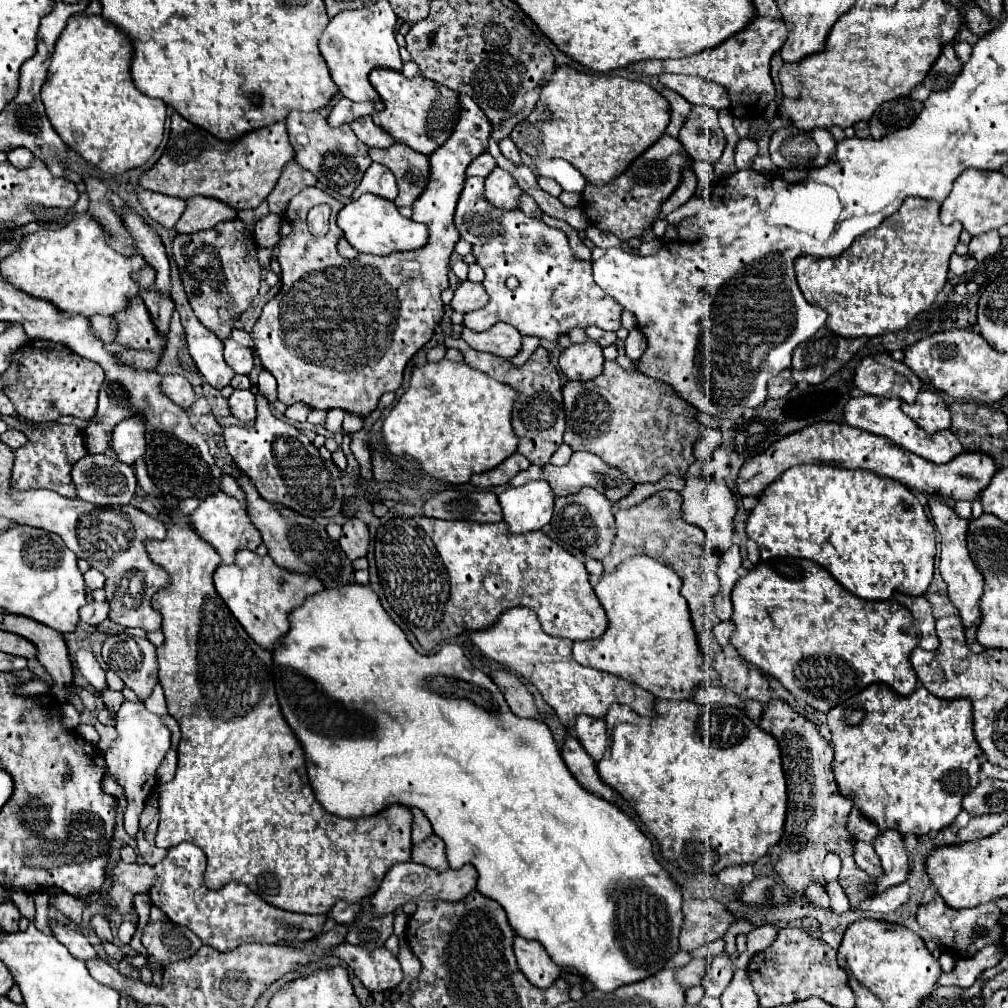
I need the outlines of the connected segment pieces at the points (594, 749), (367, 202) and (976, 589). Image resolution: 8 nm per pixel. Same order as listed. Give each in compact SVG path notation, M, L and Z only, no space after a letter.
M577 716L577 724L575 724L575 736L579 738L581 746L587 750L587 754L599 762L601 756L607 750L607 728L605 728L605 720L593 718L593 716Z
M363 194L361 198L343 206L337 216L339 228L345 232L345 238L351 242L353 248L367 254L391 254L403 250L417 250L429 242L429 230L425 224L417 224L411 218L399 214L397 206L381 196Z
M929 500L931 506L931 516L935 522L937 532L941 534L941 562L939 562L939 572L947 584L947 594L951 604L959 610L959 616L963 620L963 626L969 628L971 624L975 624L979 620L979 598L983 592L983 576L981 572L975 568L969 552L967 552L967 544L965 544L965 534L967 534L967 520L957 518L957 514L953 512L951 506L937 502L937 500Z

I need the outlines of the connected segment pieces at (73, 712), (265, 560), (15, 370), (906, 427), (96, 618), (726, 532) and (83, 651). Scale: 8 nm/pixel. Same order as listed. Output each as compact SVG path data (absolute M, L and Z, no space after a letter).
M70 703L62 704L63 727L66 730L74 730L80 724L80 714Z
M241 550L235 556L235 562L225 566L221 564L213 574L215 590L239 620L245 632L265 650L273 652L275 644L289 632L289 612L305 602L305 598L323 590L321 580L309 576L295 576L279 568L271 556L259 556L251 550Z
M29 340L25 346L21 346L13 354L9 368L1 376L5 380L3 392L13 402L17 414L21 418L25 418L27 422L37 424L37 422L53 422L53 420L59 420L61 416L75 416L81 420L91 420L97 410L97 392L99 392L99 386L101 386L105 374L101 372L101 368L97 368L97 364L91 364L89 360L77 356L75 352L69 352L69 348L65 348L59 342Z
M859 394L859 396L853 396L849 400L849 404L845 404L845 422L855 426L855 428L861 428L865 432L871 432L871 434L877 434L877 436L885 436L889 438L893 444L897 444L899 448L903 450L909 450L929 462L935 462L935 464L947 464L951 462L955 456L963 454L963 446L961 442L957 440L957 436L953 436L951 430L941 430L941 432L935 432L935 434L927 434L923 428L919 428L909 416L905 416L901 412L901 400L897 398L881 398L881 396L867 396L867 394Z
M89 602L87 606L83 606L79 610L79 614L81 614L81 620L85 624L99 626L107 618L107 614L109 614L109 604L107 602Z
M685 476L685 488L681 490L683 496L683 518L689 524L697 524L703 528L709 544L725 552L733 540L733 516L737 512L737 500L733 492L727 488L725 480L713 480L705 476Z
M77 648L75 652L75 662L79 672L83 674L83 678L97 690L105 690L105 670L99 666L99 662L95 660L93 652L87 648Z

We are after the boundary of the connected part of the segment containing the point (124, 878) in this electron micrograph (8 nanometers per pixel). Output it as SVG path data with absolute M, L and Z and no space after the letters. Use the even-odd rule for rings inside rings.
M119 862L113 874L113 886L109 890L109 904L127 912L133 906L133 896L149 892L157 882L157 874L149 864L125 864Z

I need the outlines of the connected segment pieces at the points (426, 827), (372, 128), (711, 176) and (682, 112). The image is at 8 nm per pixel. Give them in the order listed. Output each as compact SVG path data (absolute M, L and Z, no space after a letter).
M411 808L413 812L413 844L425 840L427 836L433 834L433 828L431 828L431 822L427 820L427 816L419 810L419 808Z
M357 118L353 124L351 124L351 130L357 134L357 138L361 142L365 142L369 148L377 146L377 148L385 148L385 146L391 146L395 140L393 136L389 136L387 132L383 132L371 118Z
M693 162L693 170L699 178L699 184L697 184L697 194L701 196L703 190L715 180L715 170L713 170L713 164L705 164L705 162Z
M663 88L663 90L661 90L661 96L663 96L663 98L669 102L669 106L671 106L671 122L669 122L669 126L667 126L667 132L677 138L677 132L679 132L681 124L685 122L685 116L689 116L691 104L689 104L681 94L677 94L677 92L669 90L669 88Z

